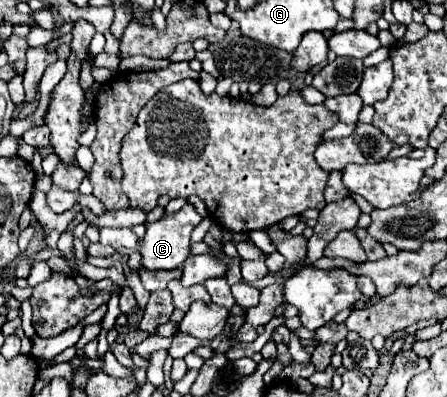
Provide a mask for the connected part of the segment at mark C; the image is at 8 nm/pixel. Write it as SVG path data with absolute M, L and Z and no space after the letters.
M186 204L176 214L166 214L154 224L146 224L146 236L140 244L142 266L148 270L174 270L190 256L190 234L202 222L202 216L196 212L192 204Z

